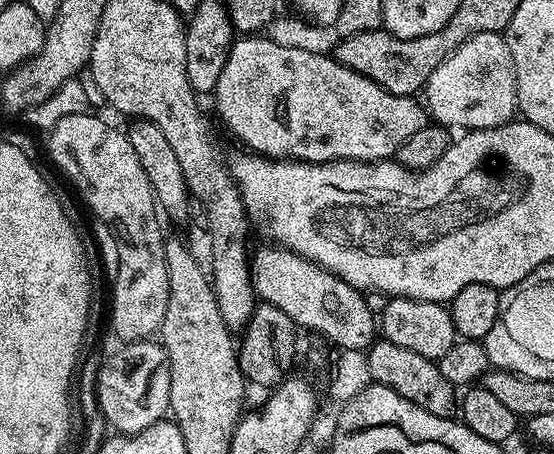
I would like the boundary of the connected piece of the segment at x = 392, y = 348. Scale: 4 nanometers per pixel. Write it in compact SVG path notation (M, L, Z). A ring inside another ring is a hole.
M377 339L368 346L368 376L377 385L390 387L390 391L398 391L402 399L410 399L422 411L430 411L430 415L452 417L458 409L457 386L446 383L439 364L422 355L418 351L410 351L406 347L398 347L398 343L390 343Z

